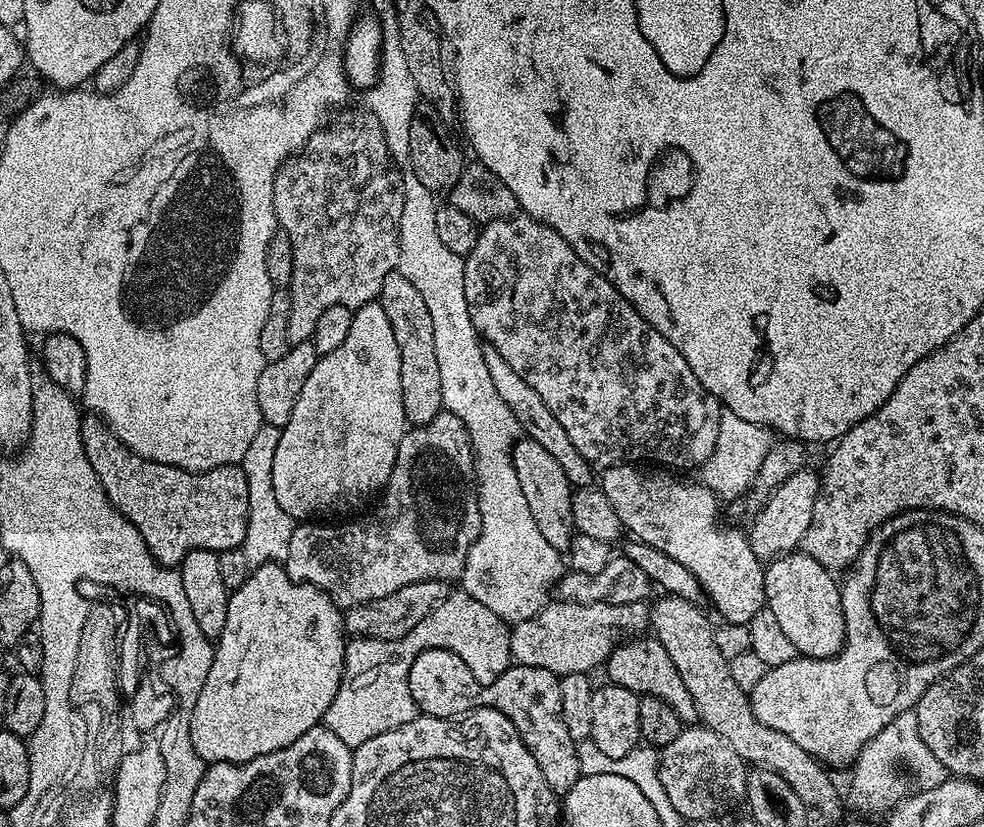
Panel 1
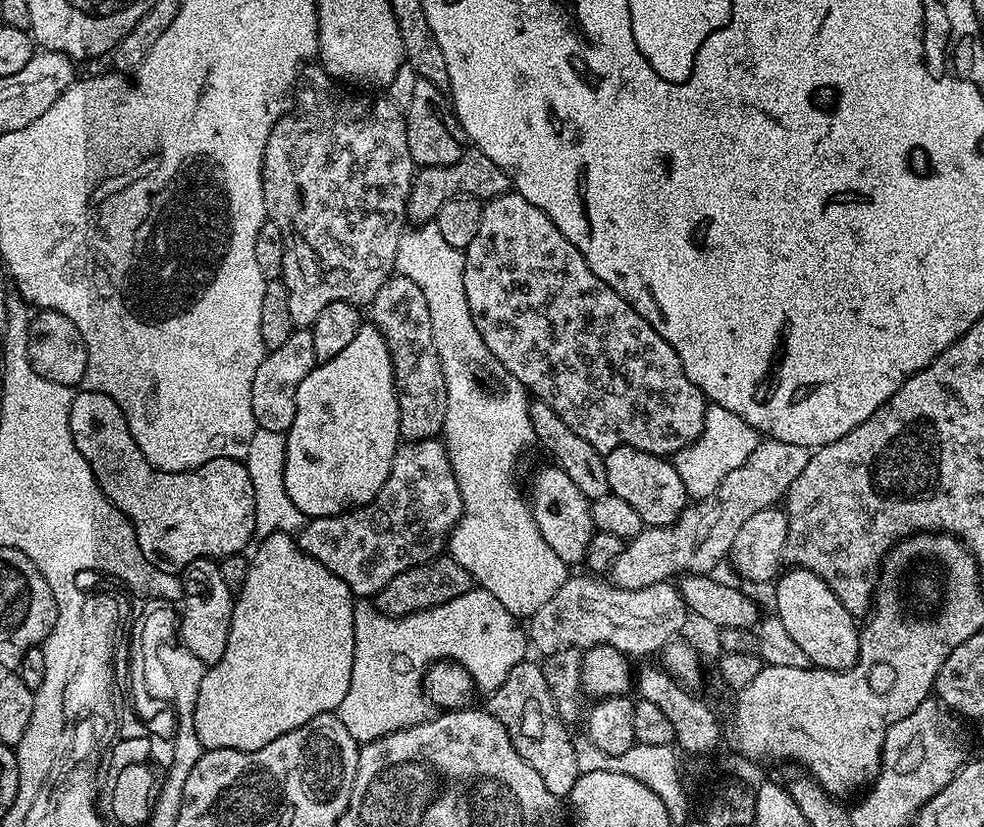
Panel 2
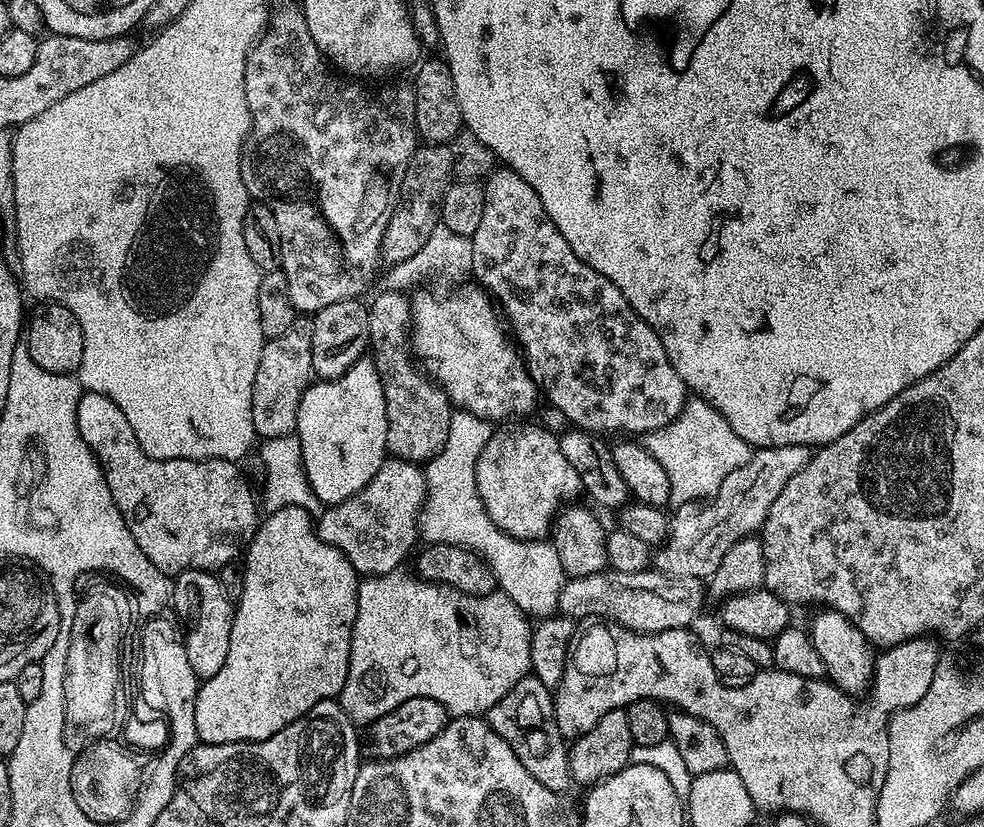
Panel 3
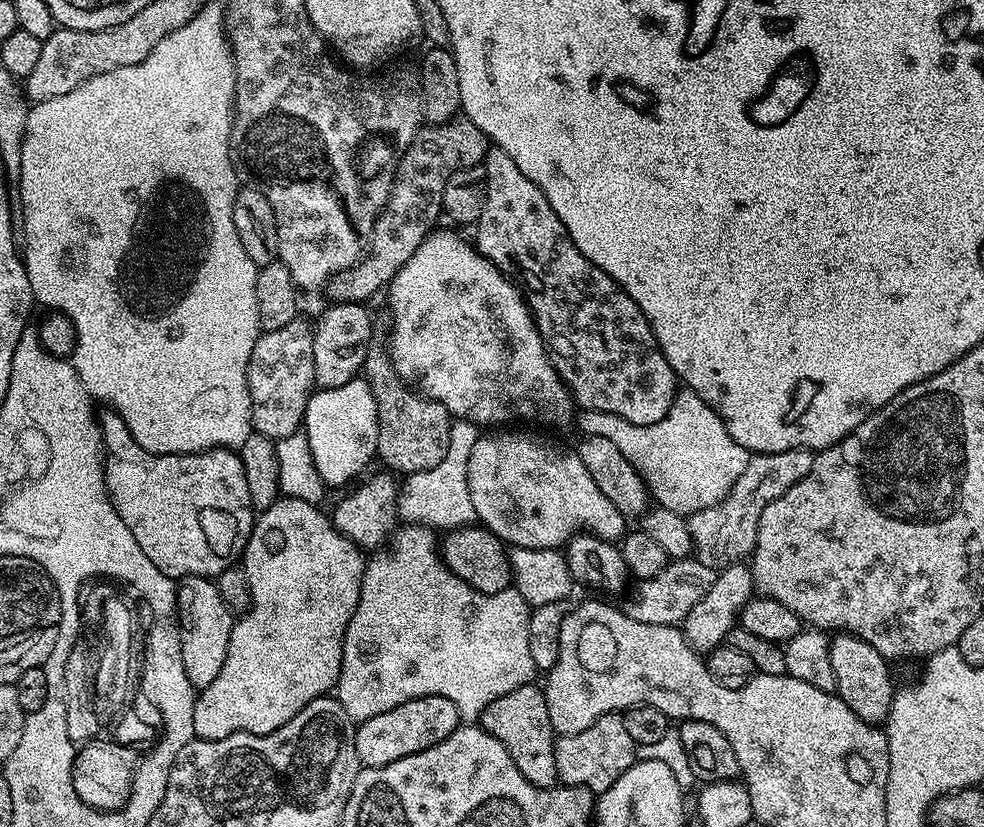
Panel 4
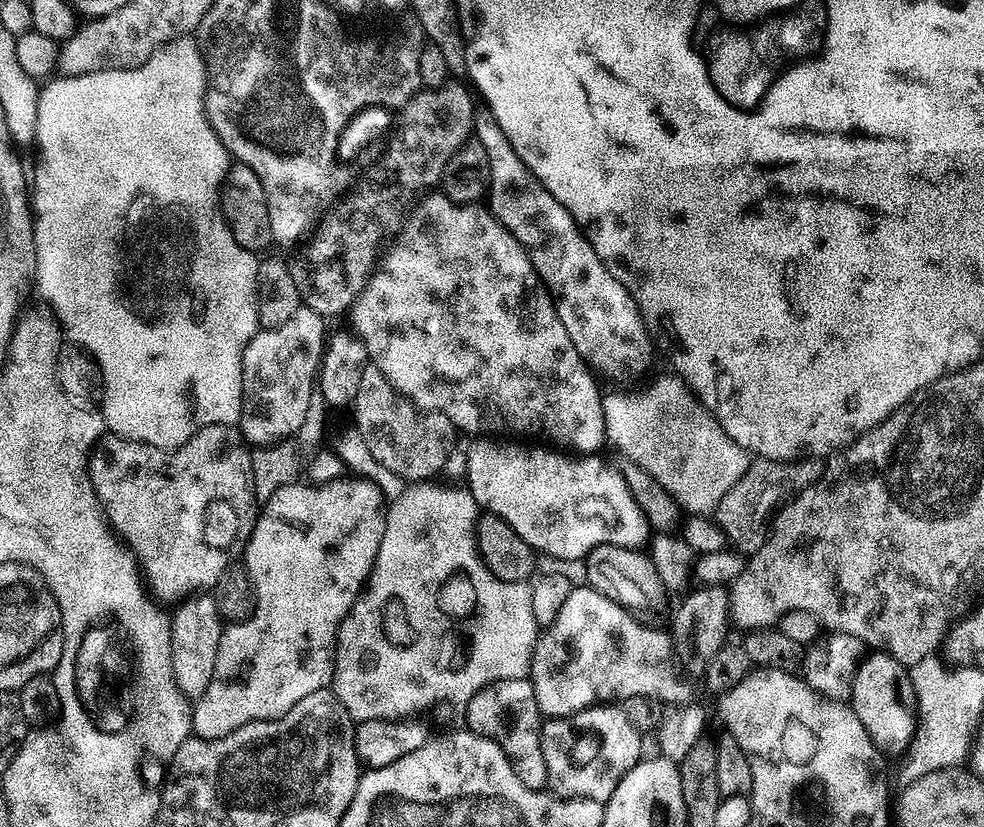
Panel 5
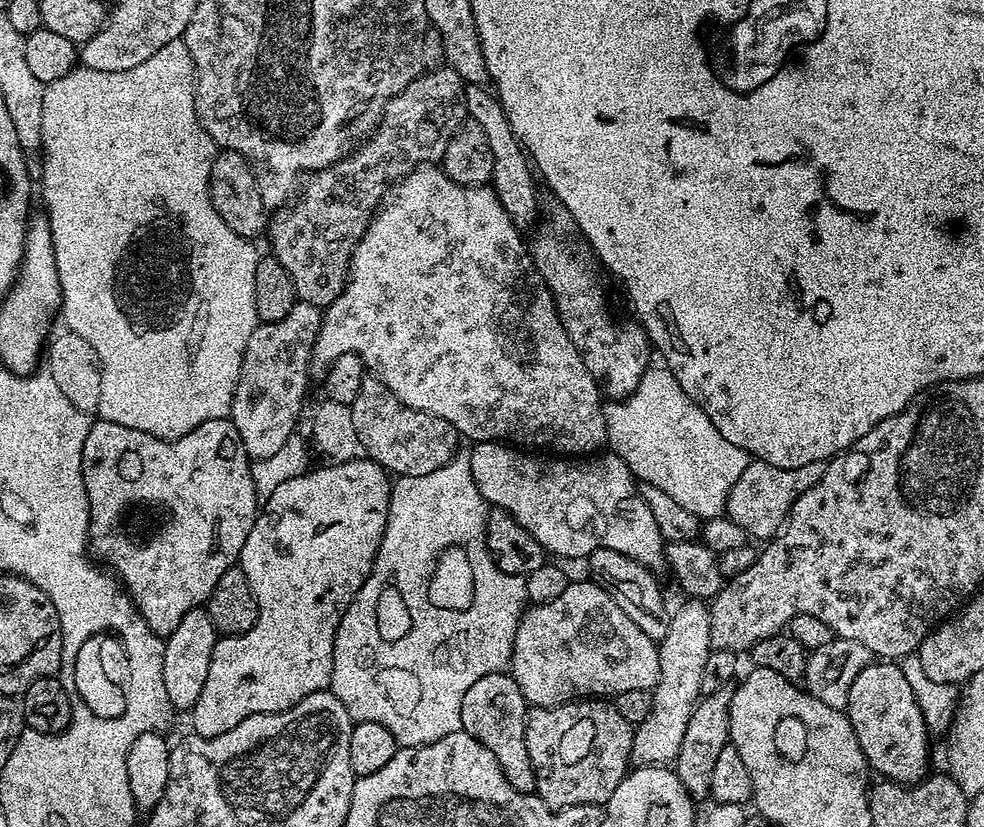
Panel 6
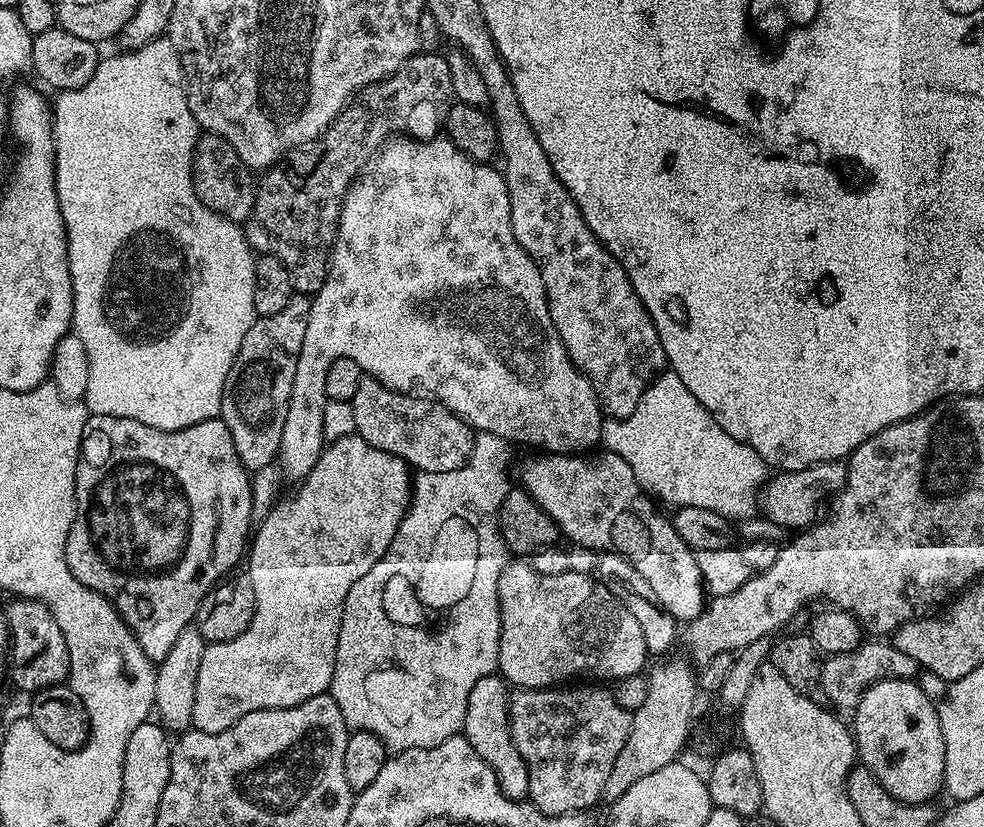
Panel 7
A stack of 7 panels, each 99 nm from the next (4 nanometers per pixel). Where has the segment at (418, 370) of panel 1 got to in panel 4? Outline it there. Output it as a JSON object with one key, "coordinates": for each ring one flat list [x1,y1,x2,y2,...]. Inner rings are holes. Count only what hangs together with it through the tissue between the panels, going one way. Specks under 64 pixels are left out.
{"coordinates":[[379,346,368,350,368,357,362,369,363,375,372,387,372,393,378,406,378,460,385,469,393,473,411,474,414,472,429,472,442,458,446,458,448,449,448,431,452,428,453,417,449,416,442,402,428,400,419,392,413,390,400,379,394,370,392,357]]}

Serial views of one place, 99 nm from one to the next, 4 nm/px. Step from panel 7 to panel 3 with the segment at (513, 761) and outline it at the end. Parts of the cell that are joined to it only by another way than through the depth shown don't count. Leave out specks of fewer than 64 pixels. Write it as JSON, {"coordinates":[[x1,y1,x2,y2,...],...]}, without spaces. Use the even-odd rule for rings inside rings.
{"coordinates":[[534,675,523,676,519,682,493,706,486,714,488,725,518,754,518,762,546,786,551,792,567,793,574,781,570,762,568,761,569,745,558,730,556,721,556,705,553,693]]}

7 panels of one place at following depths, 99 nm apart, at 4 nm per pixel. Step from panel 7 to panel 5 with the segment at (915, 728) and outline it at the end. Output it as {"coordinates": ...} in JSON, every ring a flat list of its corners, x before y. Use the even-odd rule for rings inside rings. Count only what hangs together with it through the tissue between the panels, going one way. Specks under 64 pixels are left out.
{"coordinates":[[877,651,861,659,854,674,850,706,854,714,858,714,858,722,866,726,866,734,870,734,881,753,901,753,912,740,916,726,913,700,912,682,905,665,899,664,894,657]]}

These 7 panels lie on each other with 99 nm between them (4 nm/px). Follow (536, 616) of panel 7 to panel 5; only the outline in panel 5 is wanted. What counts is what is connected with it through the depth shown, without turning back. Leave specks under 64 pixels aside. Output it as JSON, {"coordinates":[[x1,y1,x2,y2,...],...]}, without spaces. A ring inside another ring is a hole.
{"coordinates":[[576,586,570,598,566,598,562,610,558,610,558,618,554,618,551,627,536,643,530,681,534,698,538,698,538,710,544,718,573,716,598,704,622,702,635,696,654,698,665,706,684,706,689,703,687,700,692,696,692,688,684,684,684,676,676,660,678,656,672,637,663,627,642,624,598,590]]}

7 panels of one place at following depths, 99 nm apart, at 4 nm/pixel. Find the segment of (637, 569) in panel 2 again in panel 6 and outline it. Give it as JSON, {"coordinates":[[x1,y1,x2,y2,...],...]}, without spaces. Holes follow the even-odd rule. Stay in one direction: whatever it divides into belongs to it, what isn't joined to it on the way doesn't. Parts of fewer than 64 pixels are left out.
{"coordinates":[[753,459,742,470,742,478,734,482,734,490,728,495,726,515,730,517,753,541,767,542,783,529,788,511,822,478,826,464,825,461,810,462,806,466,797,468,783,468,782,466,770,466,764,460]]}

